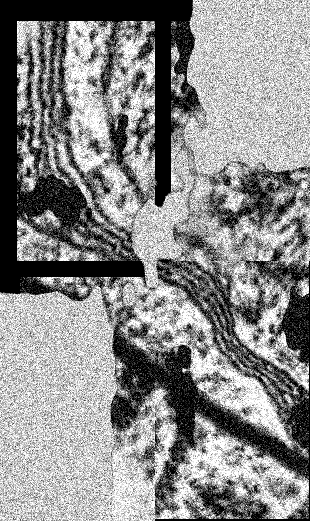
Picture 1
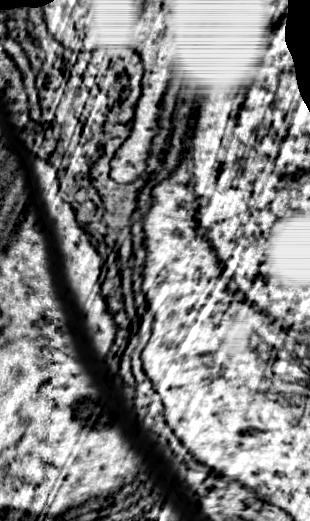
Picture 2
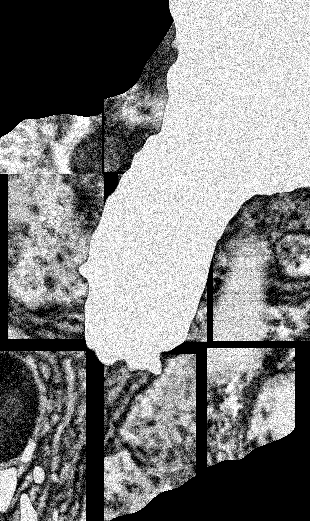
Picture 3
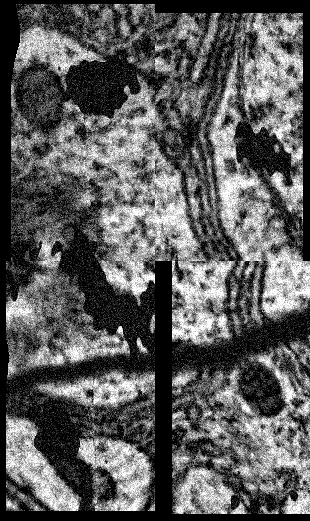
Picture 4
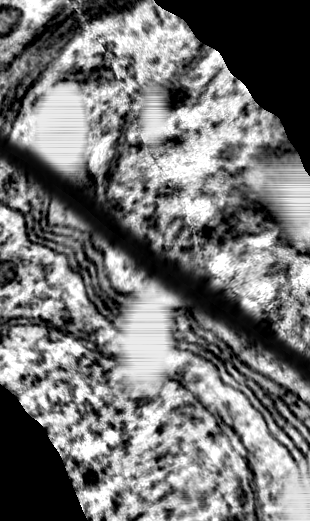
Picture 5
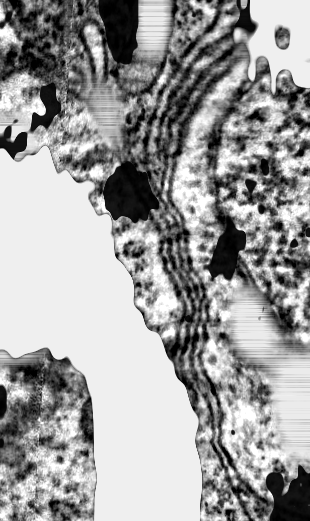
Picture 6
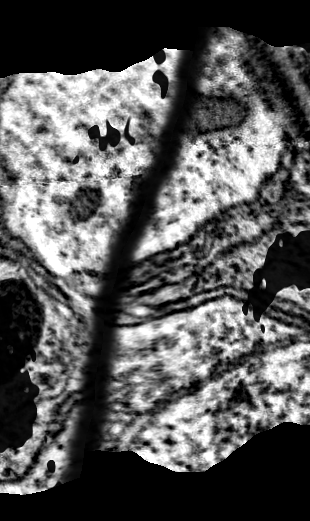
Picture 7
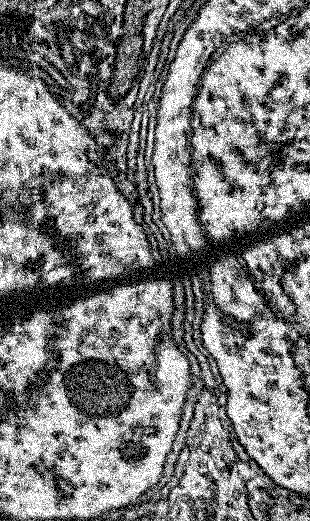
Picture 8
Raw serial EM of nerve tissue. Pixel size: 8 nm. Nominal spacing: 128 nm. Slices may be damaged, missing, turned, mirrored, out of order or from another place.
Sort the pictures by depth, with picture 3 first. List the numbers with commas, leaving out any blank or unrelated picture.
3, 7, 2, 4, 6, 8, 1, 5

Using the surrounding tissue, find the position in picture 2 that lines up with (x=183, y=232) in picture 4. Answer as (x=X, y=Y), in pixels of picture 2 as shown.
(x=98, y=299)

